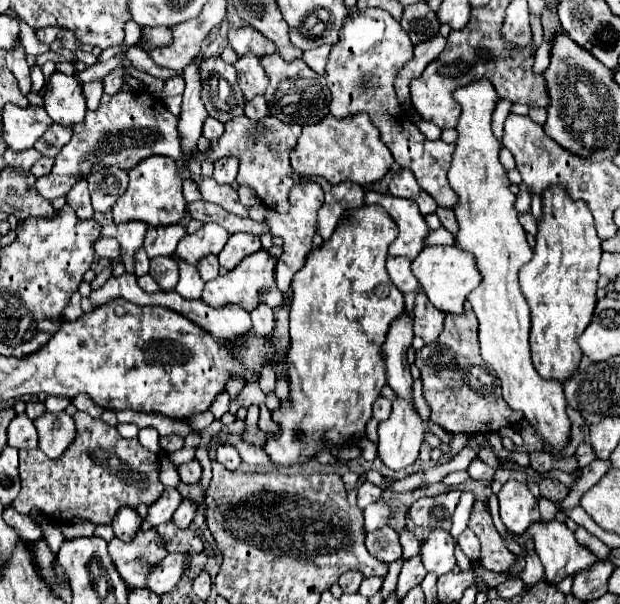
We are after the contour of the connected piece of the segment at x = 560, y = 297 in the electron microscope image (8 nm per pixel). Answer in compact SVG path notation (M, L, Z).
M549 185L541 193L541 219L533 259L521 269L521 291L531 309L531 355L543 379L565 381L577 371L581 349L577 337L591 321L597 297L601 241L585 201L575 201L563 185Z

